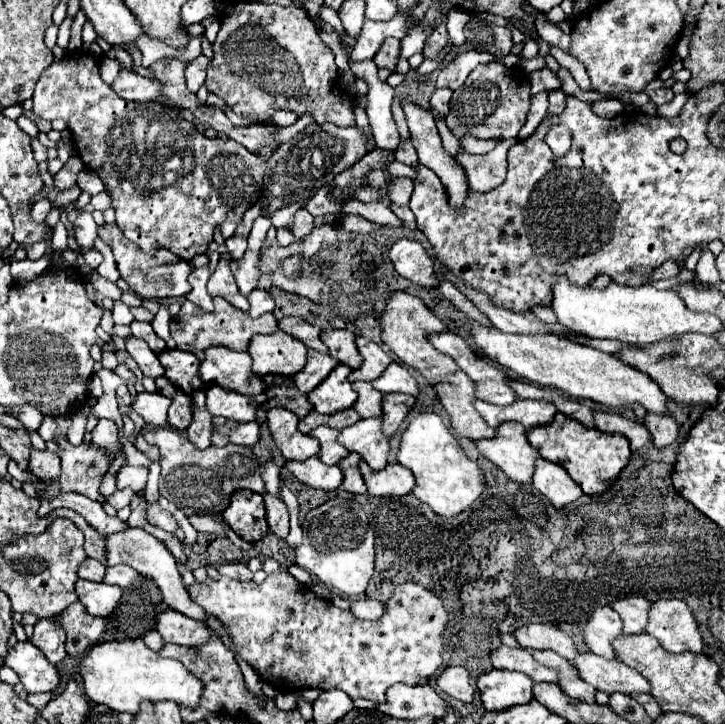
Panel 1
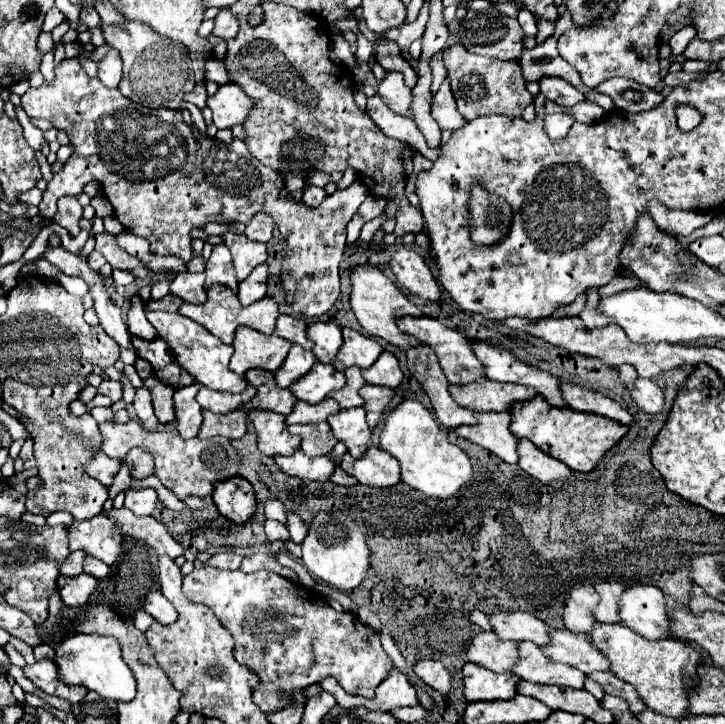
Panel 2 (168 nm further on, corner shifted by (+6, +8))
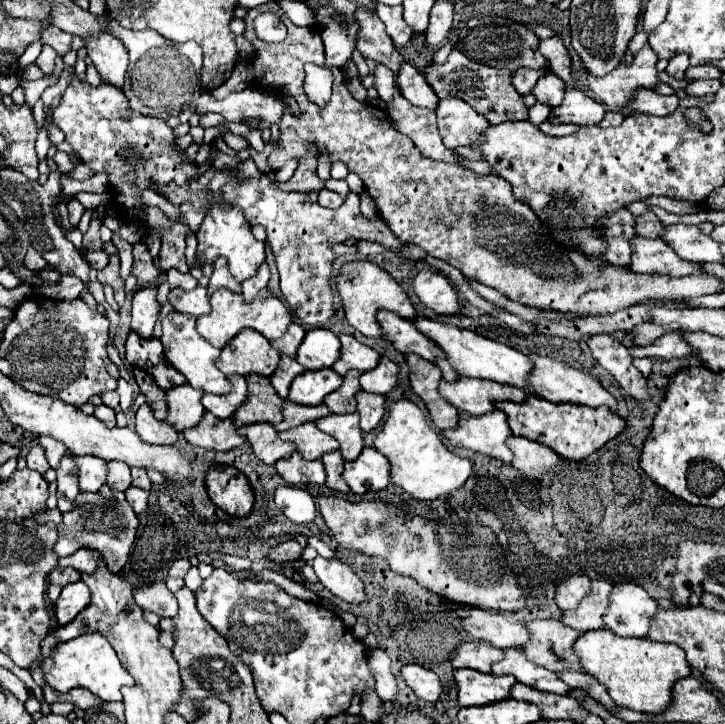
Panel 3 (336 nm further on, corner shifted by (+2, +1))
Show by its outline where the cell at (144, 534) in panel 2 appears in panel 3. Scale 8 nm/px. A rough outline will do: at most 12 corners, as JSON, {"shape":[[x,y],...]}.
{"shape":[[176,559],[170,567],[172,577],[184,577],[190,569],[188,559]]}

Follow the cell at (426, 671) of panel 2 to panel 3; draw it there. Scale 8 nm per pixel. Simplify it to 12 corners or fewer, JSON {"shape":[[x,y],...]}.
{"shape":[[404,665],[408,687],[426,701],[438,701],[442,681],[422,665]]}

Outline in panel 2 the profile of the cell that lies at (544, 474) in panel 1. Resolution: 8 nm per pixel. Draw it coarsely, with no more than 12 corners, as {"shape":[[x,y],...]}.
{"shape":[[518,440],[518,466],[544,484],[568,478],[564,462]]}

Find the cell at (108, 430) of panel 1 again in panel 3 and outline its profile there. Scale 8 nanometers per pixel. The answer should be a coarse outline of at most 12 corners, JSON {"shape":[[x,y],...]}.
{"shape":[[98,405],[94,417],[106,427],[116,427],[116,415],[106,405]]}

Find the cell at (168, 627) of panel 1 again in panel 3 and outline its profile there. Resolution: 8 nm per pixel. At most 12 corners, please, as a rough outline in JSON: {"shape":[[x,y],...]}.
{"shape":[[160,581],[134,589],[144,611],[174,617],[178,603]]}

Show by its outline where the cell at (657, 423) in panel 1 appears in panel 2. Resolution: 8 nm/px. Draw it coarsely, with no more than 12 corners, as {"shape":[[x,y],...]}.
{"shape":[[652,380],[626,384],[632,400],[648,414],[664,408],[664,394]]}

